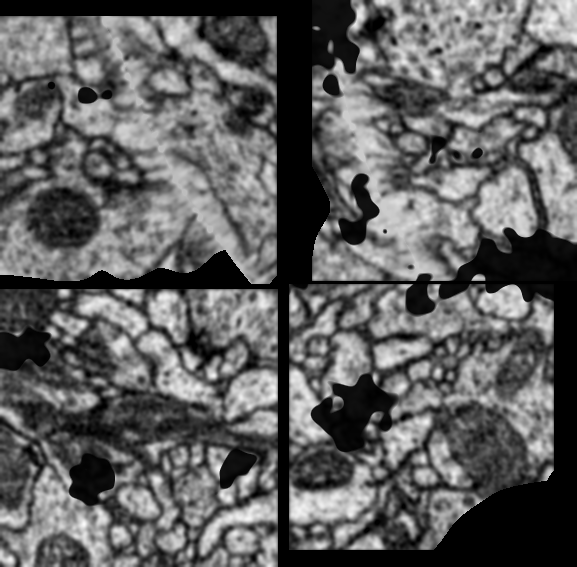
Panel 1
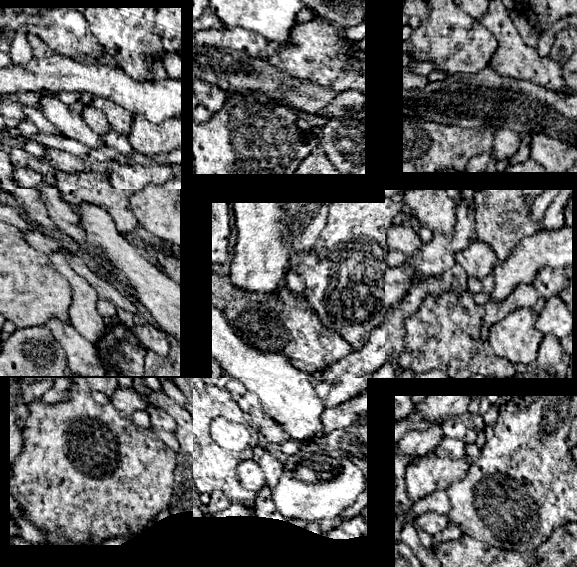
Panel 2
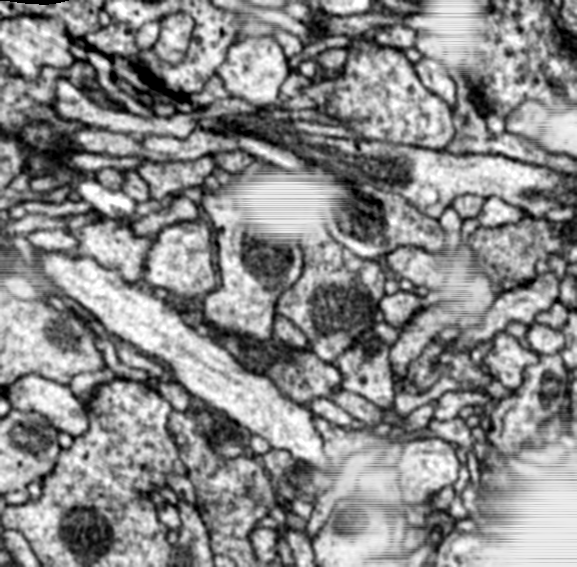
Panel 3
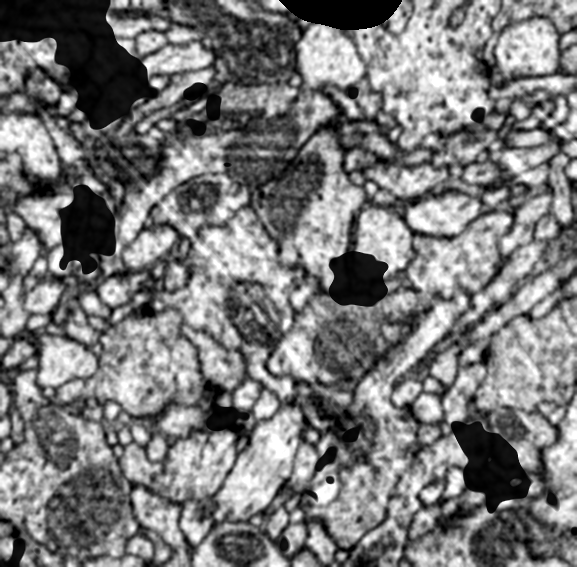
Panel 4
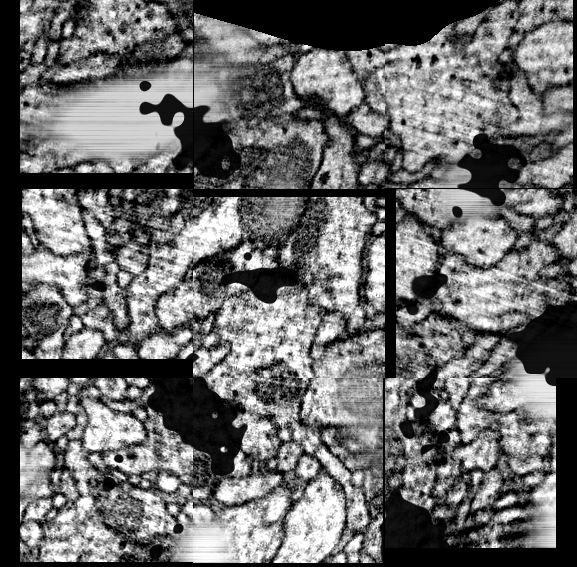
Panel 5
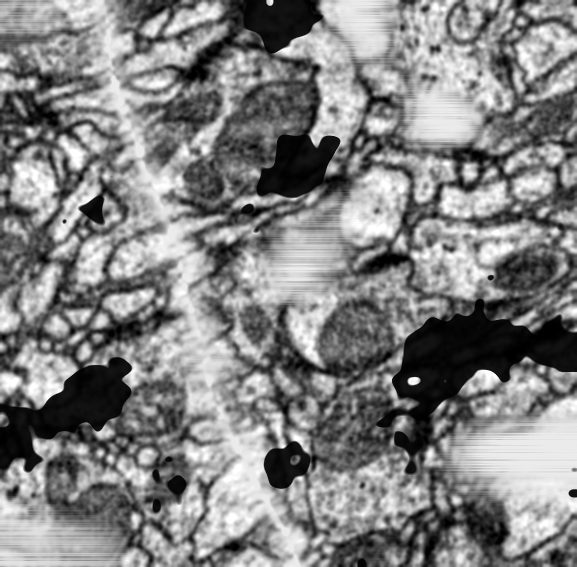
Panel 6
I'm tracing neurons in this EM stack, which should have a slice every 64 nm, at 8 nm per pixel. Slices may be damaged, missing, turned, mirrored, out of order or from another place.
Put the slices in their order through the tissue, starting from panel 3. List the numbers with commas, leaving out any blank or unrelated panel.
3, 2, 1, 4, 5, 6

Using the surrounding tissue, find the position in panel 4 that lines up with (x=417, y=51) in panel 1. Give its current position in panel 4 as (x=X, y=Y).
(x=451, y=90)

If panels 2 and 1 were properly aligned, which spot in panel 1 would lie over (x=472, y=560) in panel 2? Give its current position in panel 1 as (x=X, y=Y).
(x=462, y=507)

